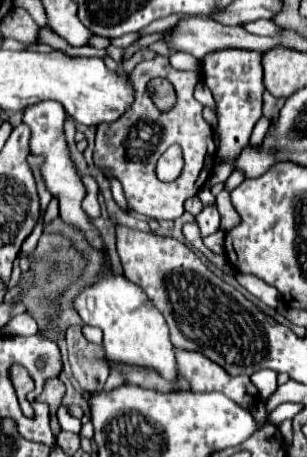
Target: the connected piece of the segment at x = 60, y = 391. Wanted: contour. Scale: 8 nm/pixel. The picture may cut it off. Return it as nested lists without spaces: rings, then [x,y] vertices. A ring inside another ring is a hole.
[[[50,378],[45,384],[44,391],[38,397],[38,400],[47,402],[49,405],[50,426],[52,426],[54,436],[60,434],[60,424],[58,424],[58,418],[56,418],[56,410],[60,408],[64,394],[66,394],[64,382],[60,378]]]

